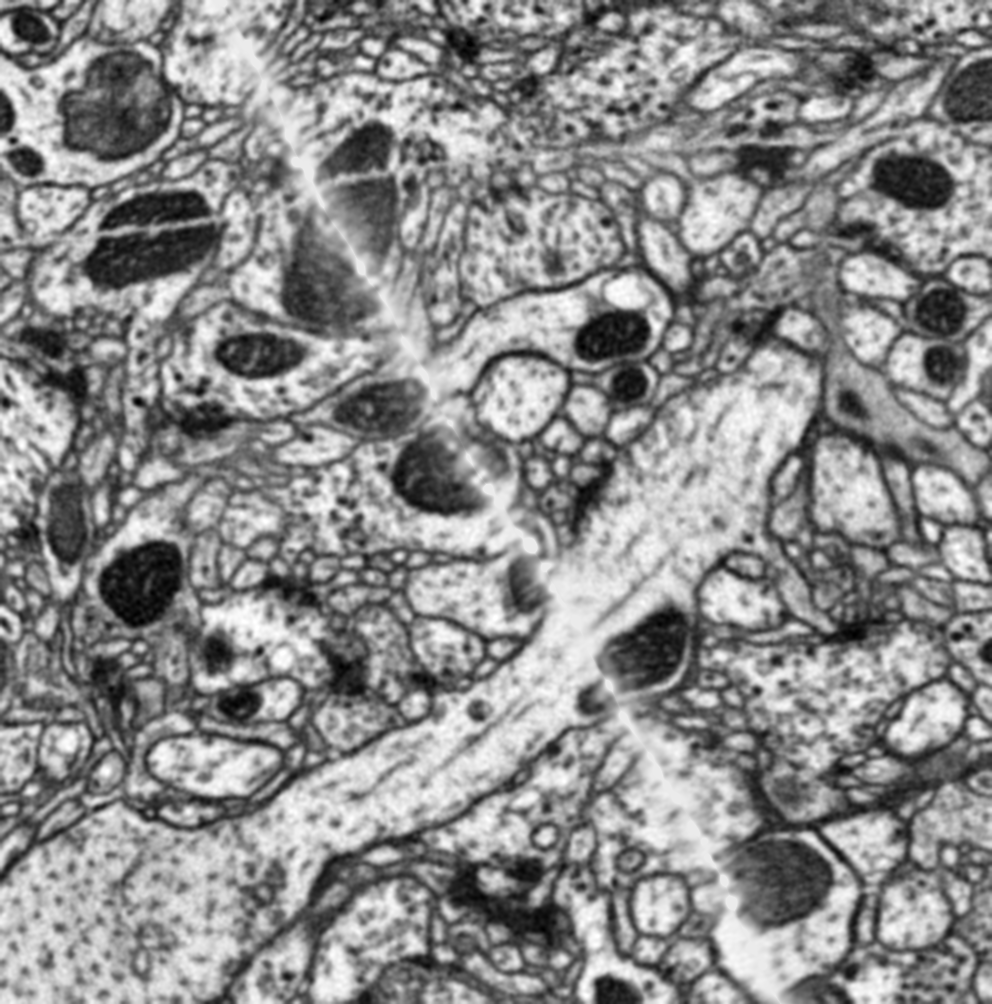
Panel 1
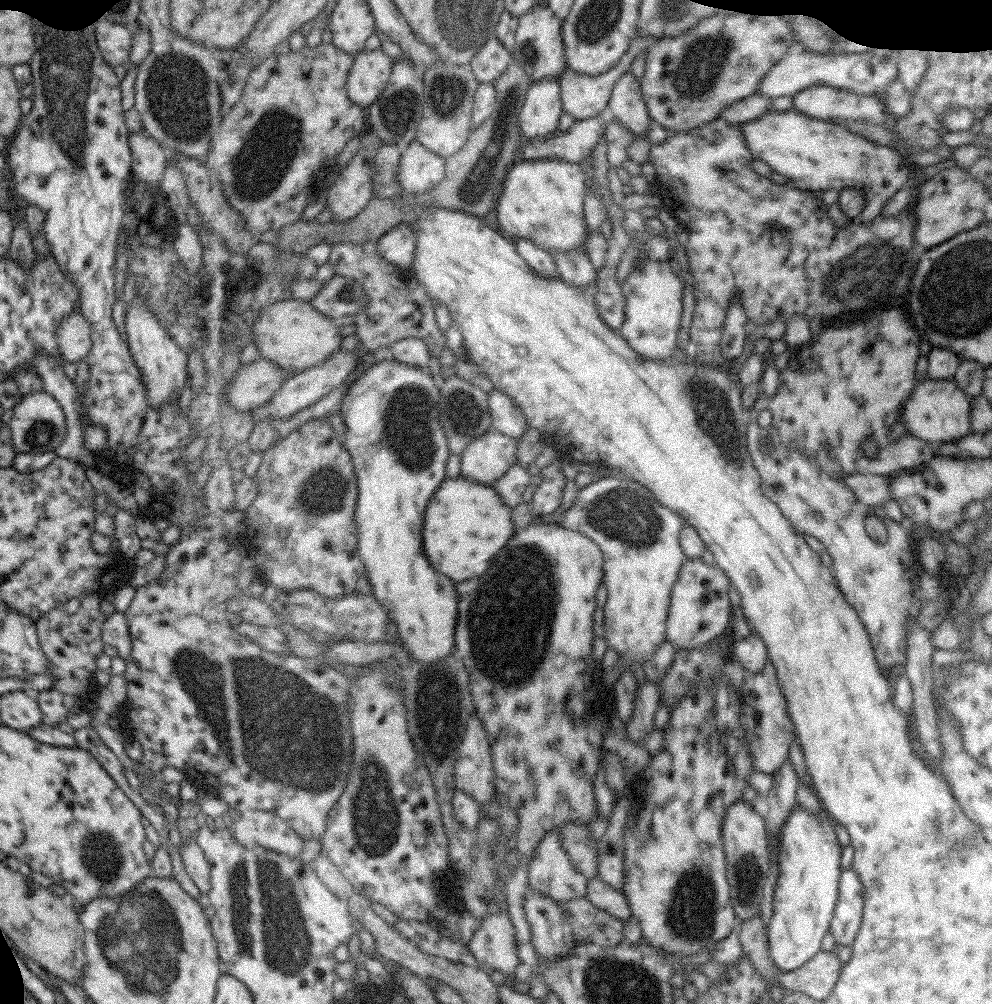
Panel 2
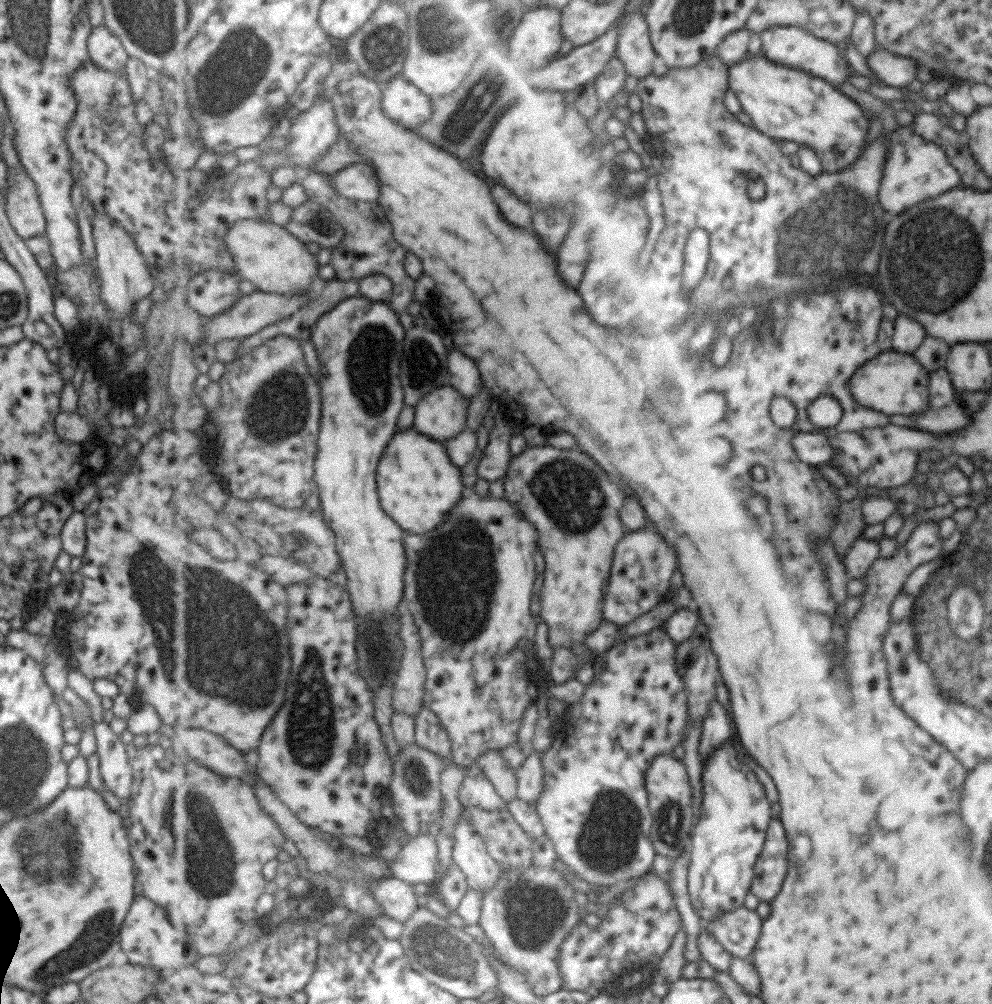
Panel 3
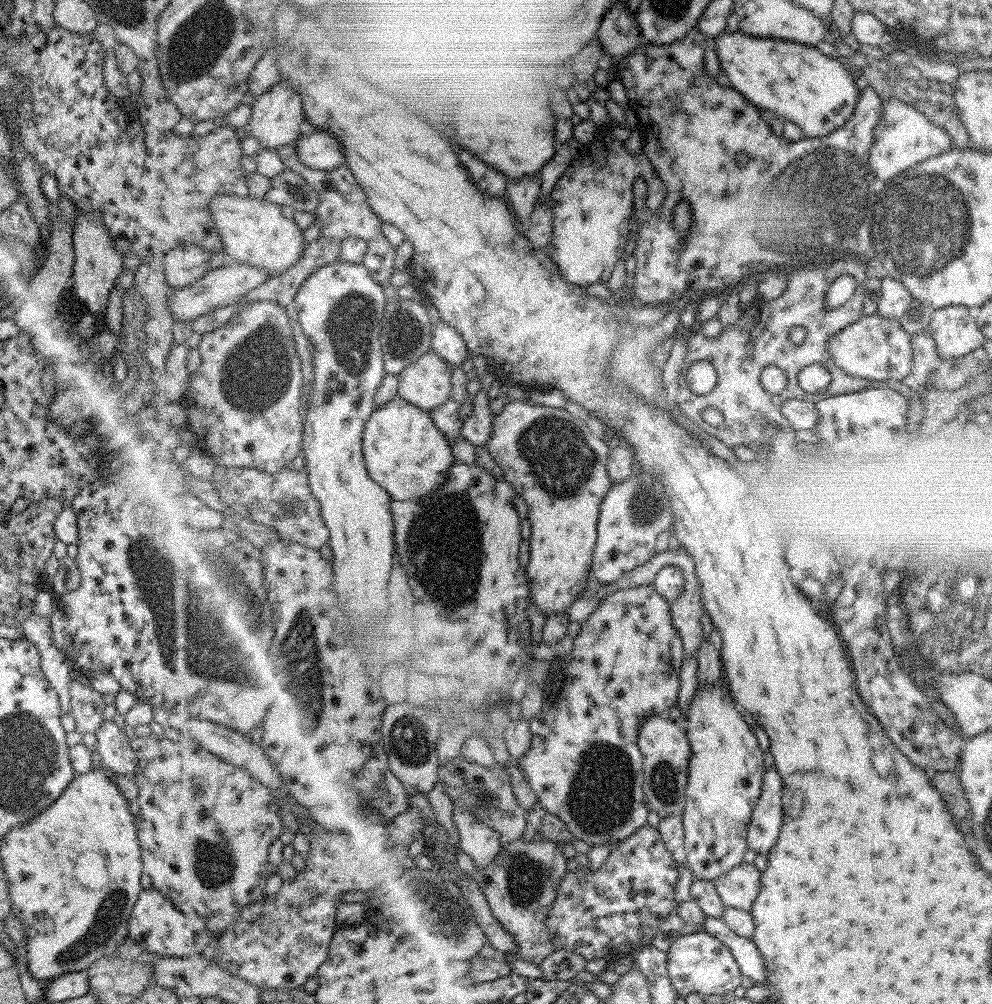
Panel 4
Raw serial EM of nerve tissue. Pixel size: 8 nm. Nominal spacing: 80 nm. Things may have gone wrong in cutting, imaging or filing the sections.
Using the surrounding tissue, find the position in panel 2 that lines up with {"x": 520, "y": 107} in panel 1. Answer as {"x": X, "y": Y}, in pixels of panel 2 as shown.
{"x": 167, "y": 523}

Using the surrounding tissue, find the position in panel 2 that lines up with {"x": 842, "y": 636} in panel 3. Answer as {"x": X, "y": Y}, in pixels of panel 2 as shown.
{"x": 921, "y": 692}

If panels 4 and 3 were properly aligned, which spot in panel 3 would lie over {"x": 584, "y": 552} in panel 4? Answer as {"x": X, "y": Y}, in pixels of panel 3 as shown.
{"x": 597, "y": 595}

